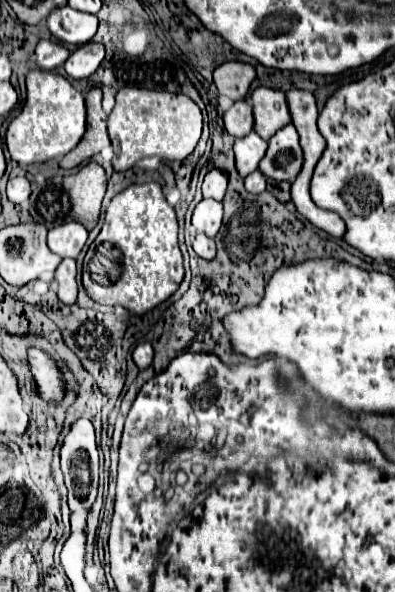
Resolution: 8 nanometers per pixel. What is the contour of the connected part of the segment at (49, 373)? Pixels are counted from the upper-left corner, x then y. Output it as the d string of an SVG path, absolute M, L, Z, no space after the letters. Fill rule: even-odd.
M40 349L28 351L28 363L32 367L32 375L38 383L40 397L48 403L58 403L62 399L62 377L56 371L56 363Z

